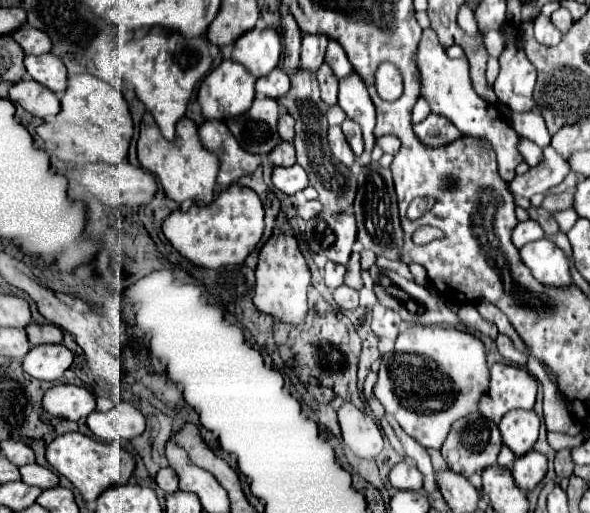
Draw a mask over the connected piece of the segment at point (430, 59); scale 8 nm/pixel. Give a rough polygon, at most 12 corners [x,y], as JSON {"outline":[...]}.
{"outline":[[424,30],[420,96],[464,136],[486,140],[511,182],[520,136],[470,82],[468,58],[448,58]]}

